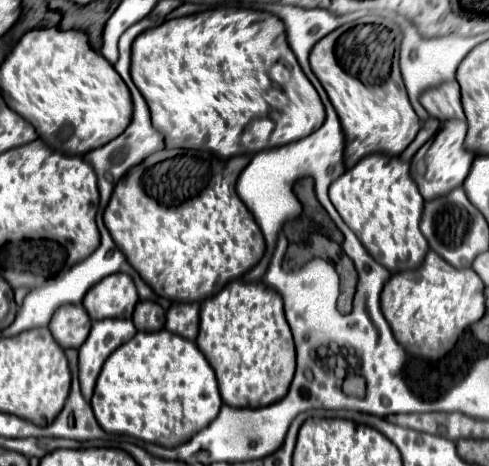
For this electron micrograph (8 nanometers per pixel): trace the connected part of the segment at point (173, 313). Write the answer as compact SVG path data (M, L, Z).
M198 302L172 304L166 314L166 328L172 334L180 334L186 340L194 340L198 336L198 312Z

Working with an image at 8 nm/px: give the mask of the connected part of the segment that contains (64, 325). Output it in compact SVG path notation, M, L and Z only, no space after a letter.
M82 304L72 306L60 306L56 314L52 316L50 330L56 342L60 342L60 348L80 348L84 340L90 334L90 318Z

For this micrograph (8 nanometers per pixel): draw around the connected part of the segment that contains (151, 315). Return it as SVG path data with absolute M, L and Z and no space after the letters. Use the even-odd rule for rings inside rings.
M138 302L132 322L136 330L146 330L146 332L156 332L164 328L164 310L156 302Z

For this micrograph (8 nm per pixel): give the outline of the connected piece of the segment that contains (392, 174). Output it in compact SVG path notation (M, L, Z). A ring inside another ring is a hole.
M384 154L366 156L352 170L332 182L330 200L348 228L366 246L368 254L392 274L420 266L428 252L428 242L418 228L424 200L410 178L408 162Z

